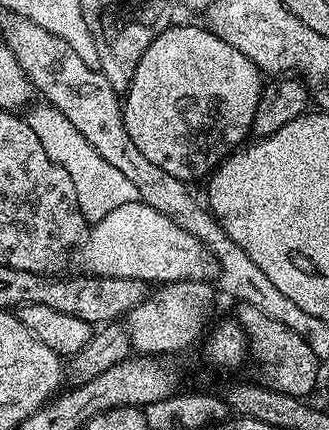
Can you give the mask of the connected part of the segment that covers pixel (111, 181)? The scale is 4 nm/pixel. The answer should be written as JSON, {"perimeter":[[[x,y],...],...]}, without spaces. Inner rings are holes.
{"perimeter":[[[42,106],[30,108],[32,111],[31,115],[26,116],[27,124],[31,126],[33,133],[37,133],[41,146],[45,148],[45,153],[49,153],[51,160],[61,165],[61,169],[65,169],[69,177],[73,177],[73,189],[77,189],[77,201],[88,224],[98,223],[100,219],[113,213],[113,209],[121,209],[121,205],[140,202],[137,185],[124,177],[116,166],[109,165],[109,161],[105,161],[105,157],[101,157],[101,153],[97,153],[97,149],[93,149],[89,141],[85,141],[73,121],[66,119],[56,107]]]}

